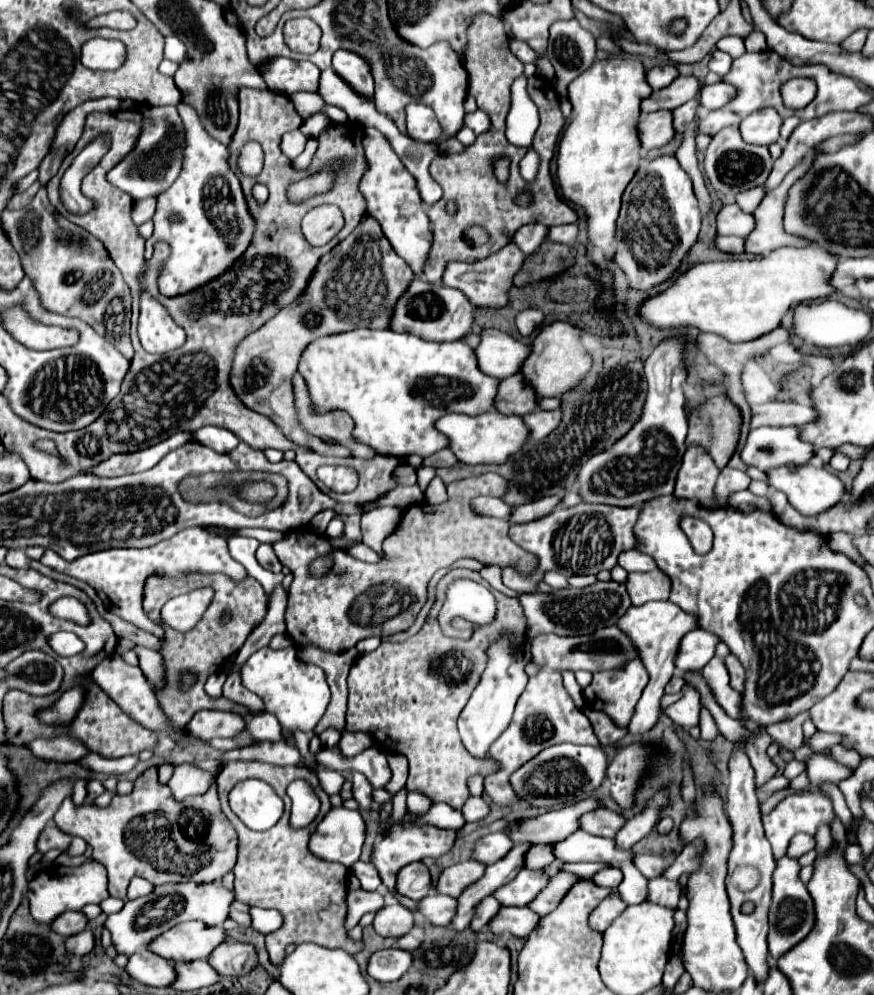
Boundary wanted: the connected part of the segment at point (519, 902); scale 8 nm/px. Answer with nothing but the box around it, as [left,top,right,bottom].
[495,869,551,907]

